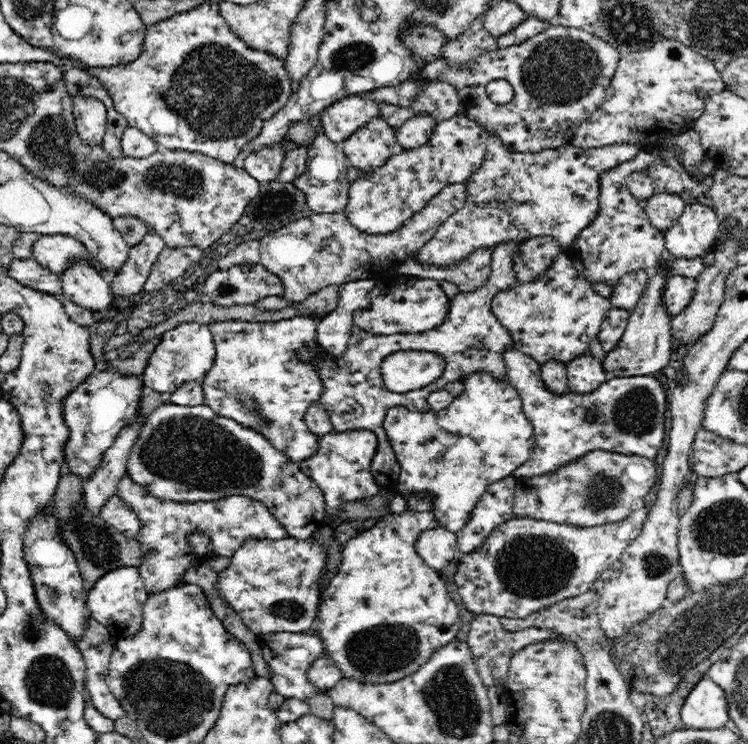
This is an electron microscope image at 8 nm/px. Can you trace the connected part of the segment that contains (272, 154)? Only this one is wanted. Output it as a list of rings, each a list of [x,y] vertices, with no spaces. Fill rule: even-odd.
[[[272,143],[252,152],[244,160],[244,170],[254,175],[260,183],[278,179],[287,151],[284,143]]]

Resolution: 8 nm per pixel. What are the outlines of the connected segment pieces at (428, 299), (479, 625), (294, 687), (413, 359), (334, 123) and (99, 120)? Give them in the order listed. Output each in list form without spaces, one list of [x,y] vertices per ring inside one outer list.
[[[395,275],[386,282],[375,284],[368,292],[369,305],[353,314],[353,326],[374,334],[424,333],[438,328],[446,321],[451,299],[439,281]]]
[[[474,615],[470,621],[470,631],[467,637],[467,645],[471,650],[476,668],[482,676],[486,688],[498,687],[505,689],[510,657],[521,648],[550,638],[548,629],[526,628],[520,632],[508,632],[500,623],[499,617],[494,615]]]
[[[268,631],[258,636],[260,650],[263,658],[269,666],[269,681],[273,684],[273,690],[286,699],[298,698],[306,701],[306,698],[322,692],[307,678],[307,672],[312,663],[325,655],[324,643],[320,635],[315,631],[292,633],[291,631]]]
[[[399,350],[382,359],[384,384],[395,393],[418,390],[441,375],[445,360],[435,352]]]
[[[350,95],[321,113],[320,126],[332,142],[341,144],[358,128],[379,115],[379,108],[374,101],[364,96]]]
[[[73,98],[76,132],[87,144],[102,142],[107,125],[107,108],[94,98]]]

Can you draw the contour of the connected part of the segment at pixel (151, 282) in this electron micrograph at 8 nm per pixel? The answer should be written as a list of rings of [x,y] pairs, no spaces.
[[[198,246],[164,248],[152,265],[150,274],[144,283],[144,290],[160,290],[182,276],[192,264],[200,262],[205,253]]]

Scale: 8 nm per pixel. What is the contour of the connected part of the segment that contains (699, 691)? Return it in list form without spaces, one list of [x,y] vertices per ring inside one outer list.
[[[707,675],[702,676],[681,706],[680,717],[684,728],[724,727],[730,720],[724,690]]]

